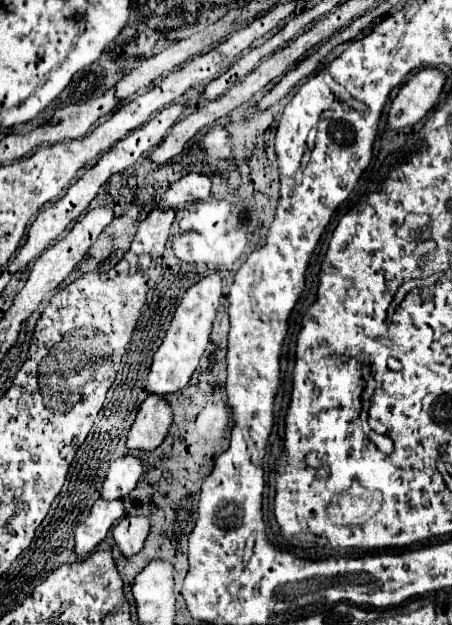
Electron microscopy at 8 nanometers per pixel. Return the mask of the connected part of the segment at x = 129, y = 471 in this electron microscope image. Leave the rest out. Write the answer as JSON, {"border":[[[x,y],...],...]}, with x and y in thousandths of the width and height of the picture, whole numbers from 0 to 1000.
{"border":[[[270,731],[252,738],[226,776],[226,798],[235,802],[279,798],[301,779],[310,760],[314,760],[314,741],[301,731]]]}

